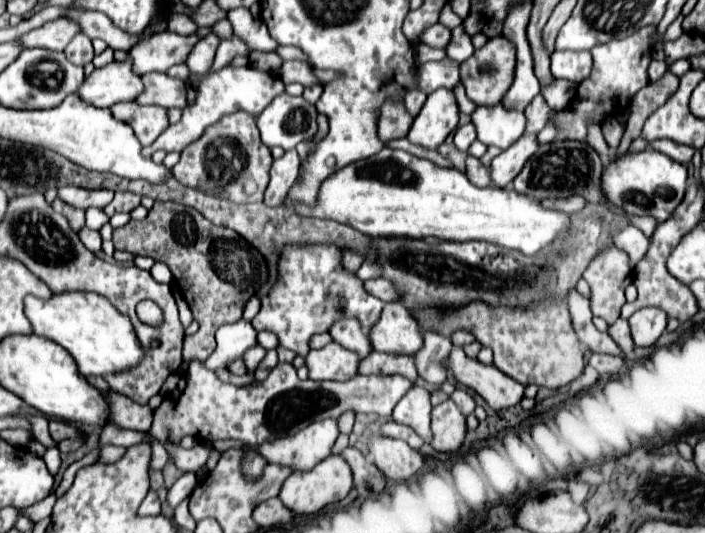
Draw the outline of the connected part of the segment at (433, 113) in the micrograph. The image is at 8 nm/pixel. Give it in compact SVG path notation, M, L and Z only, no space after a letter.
M436 90L424 102L408 132L408 140L428 150L438 150L458 124L458 104L452 90Z

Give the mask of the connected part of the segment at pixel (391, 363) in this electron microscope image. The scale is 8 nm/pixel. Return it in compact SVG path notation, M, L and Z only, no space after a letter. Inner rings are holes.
M372 350L362 362L360 362L360 374L402 374L416 380L416 366L414 356L404 354L382 354Z

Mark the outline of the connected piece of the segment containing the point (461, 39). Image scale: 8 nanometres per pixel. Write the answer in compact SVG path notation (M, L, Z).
M462 26L454 28L454 30L452 30L452 42L450 42L450 46L446 48L446 54L448 54L452 60L456 60L456 62L464 62L464 60L468 60L468 58L472 56L472 52L474 52L474 48L472 48L470 36L464 32Z

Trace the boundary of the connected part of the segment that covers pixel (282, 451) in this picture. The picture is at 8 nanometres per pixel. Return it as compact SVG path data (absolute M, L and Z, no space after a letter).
M320 420L306 426L294 436L280 438L272 444L264 444L258 452L268 460L284 466L292 466L294 470L310 470L318 462L330 456L332 446L338 438L338 420Z

